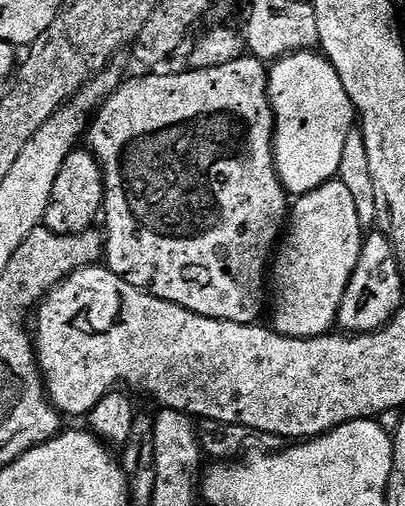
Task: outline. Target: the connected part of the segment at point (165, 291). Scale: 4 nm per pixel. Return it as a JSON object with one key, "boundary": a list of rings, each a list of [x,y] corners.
{"boundary":[[[245,54],[236,61],[227,62],[222,66],[216,66],[212,69],[194,69],[190,68],[186,72],[178,72],[175,76],[138,76],[135,80],[127,79],[118,85],[118,89],[103,100],[100,107],[93,113],[92,119],[88,124],[88,140],[90,136],[89,151],[93,152],[106,178],[106,199],[104,201],[104,220],[106,216],[106,228],[104,227],[104,264],[105,267],[113,270],[117,276],[124,278],[124,282],[128,282],[132,286],[142,289],[143,292],[150,292],[156,298],[160,298],[164,302],[172,302],[176,306],[184,306],[184,310],[192,310],[196,314],[200,314],[204,318],[212,318],[213,320],[227,320],[228,322],[236,322],[237,324],[252,324],[261,321],[262,303],[268,300],[268,269],[272,264],[272,257],[276,252],[276,245],[279,243],[280,237],[283,235],[284,229],[288,224],[288,217],[292,207],[291,201],[288,199],[288,193],[282,186],[282,181],[278,179],[278,169],[274,166],[274,111],[270,105],[270,86],[271,77],[266,77],[267,65],[263,61],[251,54]]]}

